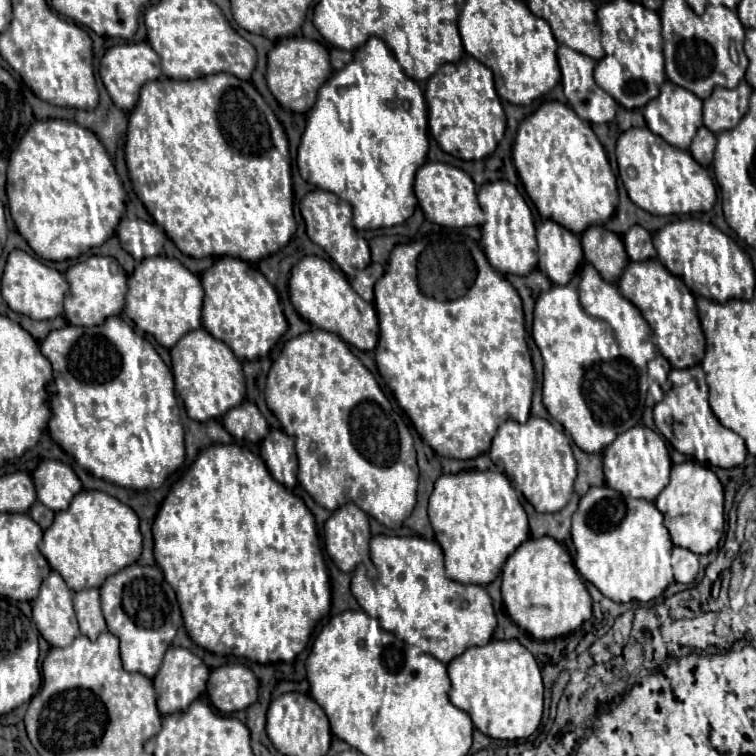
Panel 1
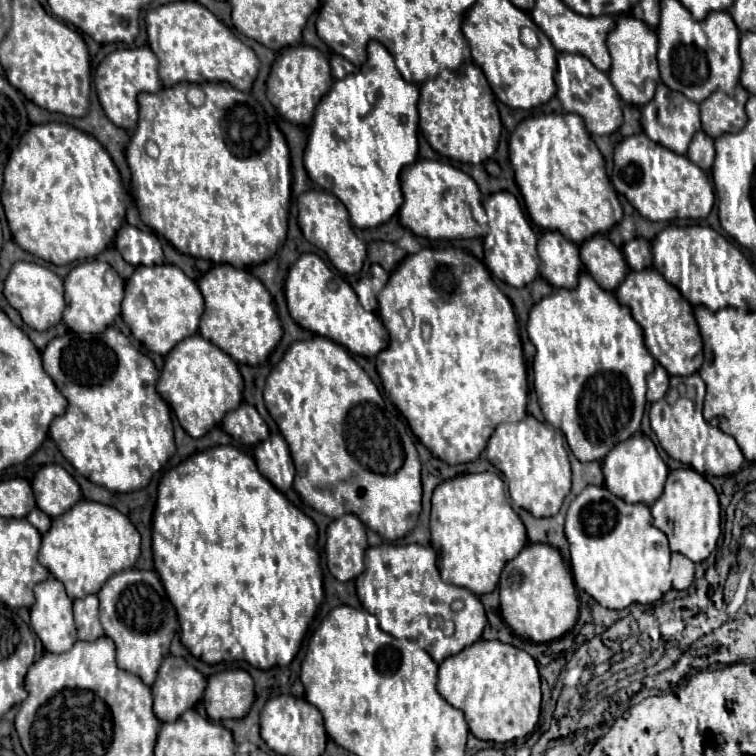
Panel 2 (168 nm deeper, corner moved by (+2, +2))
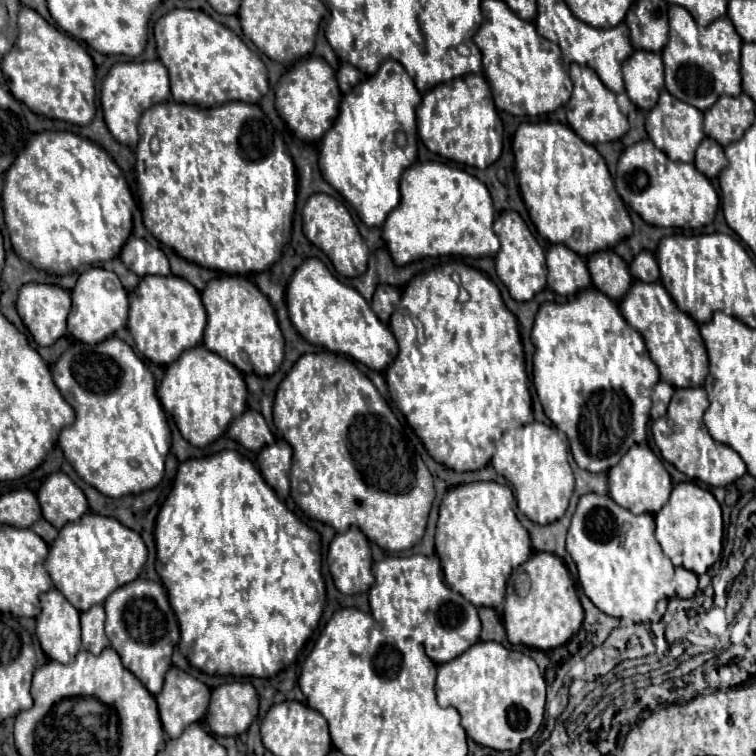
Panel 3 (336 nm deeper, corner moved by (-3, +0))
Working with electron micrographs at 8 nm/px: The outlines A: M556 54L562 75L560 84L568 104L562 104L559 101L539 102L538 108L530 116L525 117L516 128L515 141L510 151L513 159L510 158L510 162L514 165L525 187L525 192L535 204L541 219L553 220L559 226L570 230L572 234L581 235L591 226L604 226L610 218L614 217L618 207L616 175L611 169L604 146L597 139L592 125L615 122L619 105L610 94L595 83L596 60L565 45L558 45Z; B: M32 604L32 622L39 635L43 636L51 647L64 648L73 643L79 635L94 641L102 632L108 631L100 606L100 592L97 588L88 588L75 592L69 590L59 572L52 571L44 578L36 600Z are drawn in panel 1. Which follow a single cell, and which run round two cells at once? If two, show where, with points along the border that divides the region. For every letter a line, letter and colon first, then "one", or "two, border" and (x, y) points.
A: two, border (567, 105), (580, 117), (591, 125)
B: two, border (74, 593), (72, 595), (72, 606), (80, 634)

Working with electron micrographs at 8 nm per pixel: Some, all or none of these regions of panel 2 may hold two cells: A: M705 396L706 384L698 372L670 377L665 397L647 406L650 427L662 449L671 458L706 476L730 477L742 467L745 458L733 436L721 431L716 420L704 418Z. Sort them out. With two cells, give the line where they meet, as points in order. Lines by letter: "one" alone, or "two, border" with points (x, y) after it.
A: one

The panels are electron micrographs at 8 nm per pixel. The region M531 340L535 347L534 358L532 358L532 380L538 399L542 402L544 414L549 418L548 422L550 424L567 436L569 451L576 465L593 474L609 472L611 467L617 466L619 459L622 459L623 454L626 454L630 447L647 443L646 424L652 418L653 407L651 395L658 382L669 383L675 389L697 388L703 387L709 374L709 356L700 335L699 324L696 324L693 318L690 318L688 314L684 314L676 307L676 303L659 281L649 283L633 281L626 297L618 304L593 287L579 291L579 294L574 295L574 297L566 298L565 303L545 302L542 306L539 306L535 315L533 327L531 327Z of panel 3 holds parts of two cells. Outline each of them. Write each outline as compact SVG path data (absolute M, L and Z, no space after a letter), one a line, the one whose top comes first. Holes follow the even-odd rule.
M633 281L618 305L622 317L642 335L650 358L658 368L660 381L675 389L703 387L709 374L709 356L699 324L676 307L661 282Z
M593 287L566 298L565 303L545 302L539 306L531 327L535 352L532 380L548 422L568 438L569 451L582 470L607 473L634 445L645 445L646 429L652 418L652 391L660 382L642 335L626 322L619 305Z

